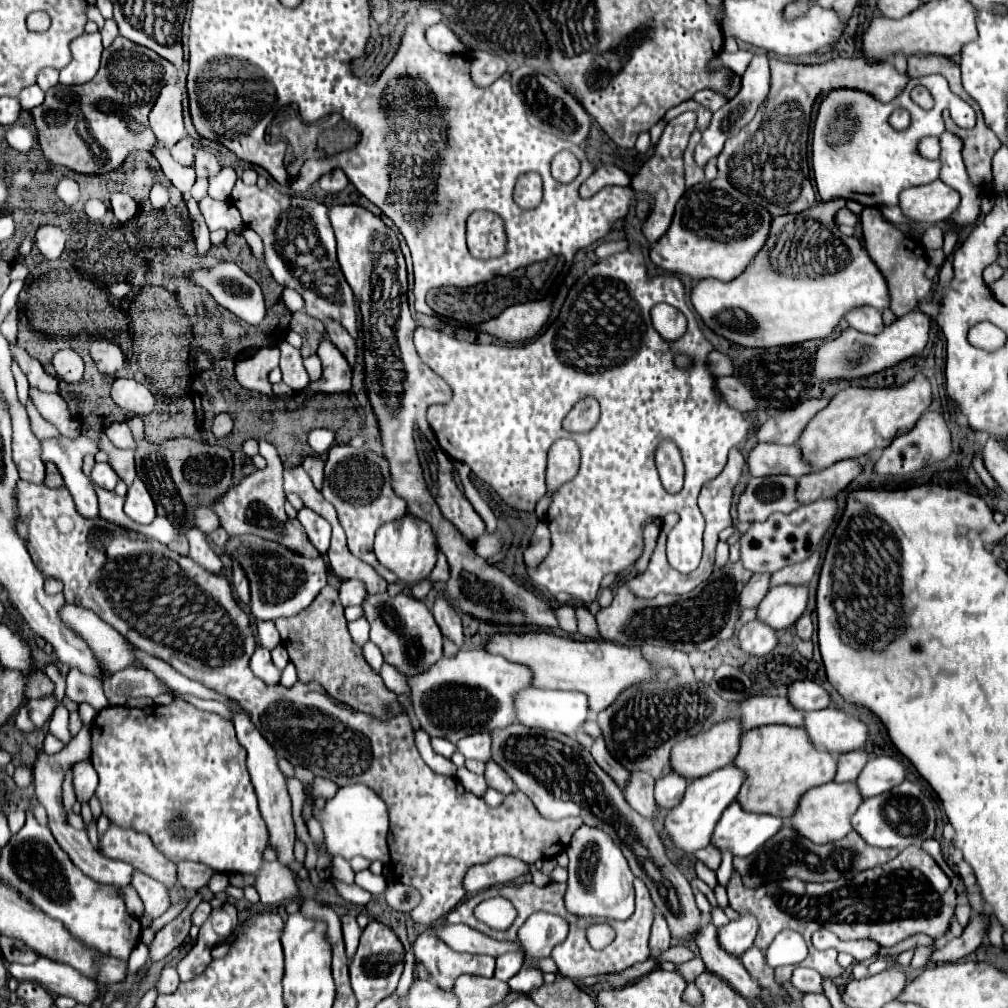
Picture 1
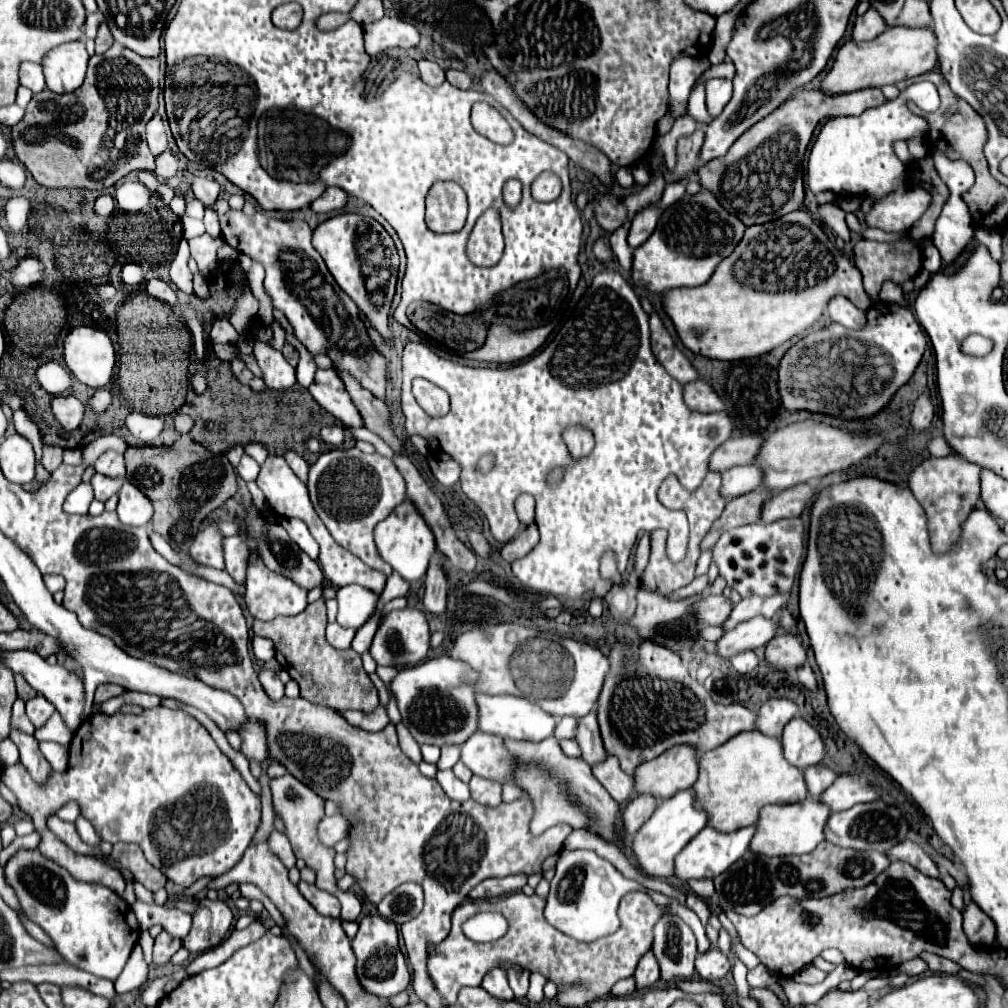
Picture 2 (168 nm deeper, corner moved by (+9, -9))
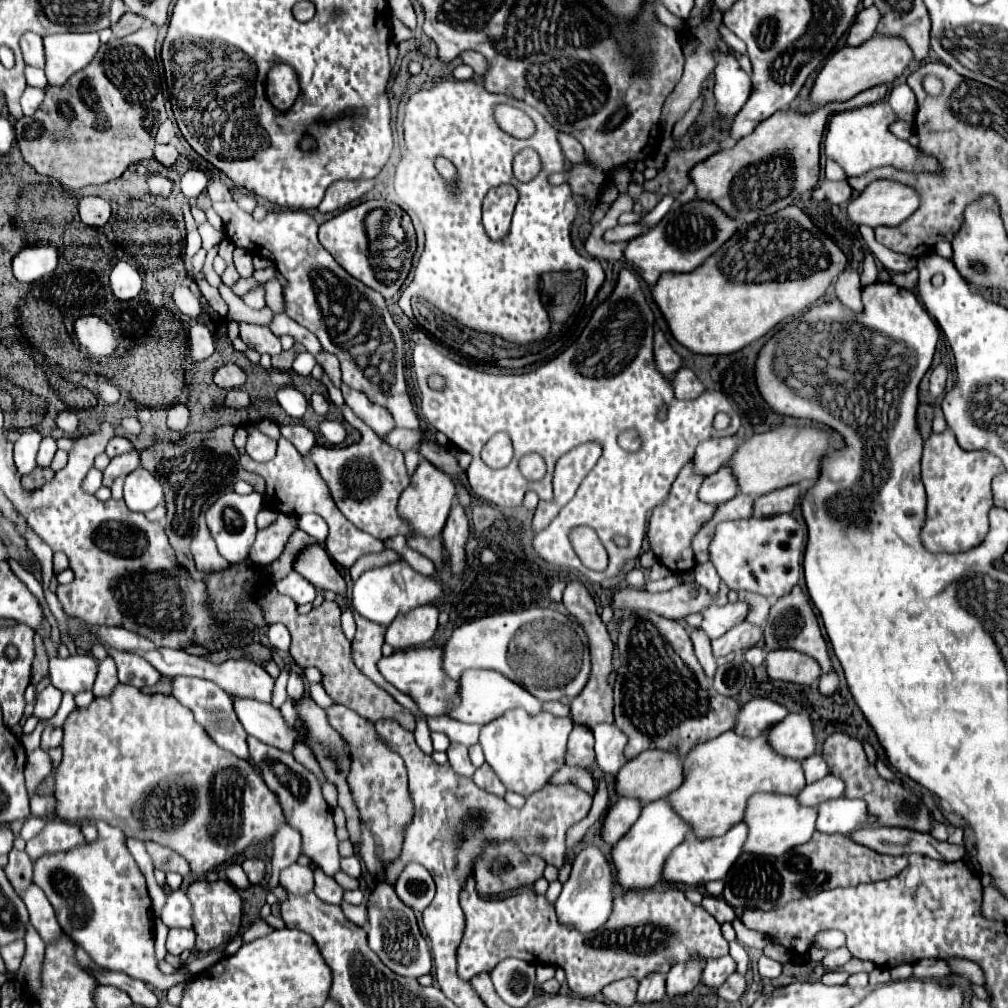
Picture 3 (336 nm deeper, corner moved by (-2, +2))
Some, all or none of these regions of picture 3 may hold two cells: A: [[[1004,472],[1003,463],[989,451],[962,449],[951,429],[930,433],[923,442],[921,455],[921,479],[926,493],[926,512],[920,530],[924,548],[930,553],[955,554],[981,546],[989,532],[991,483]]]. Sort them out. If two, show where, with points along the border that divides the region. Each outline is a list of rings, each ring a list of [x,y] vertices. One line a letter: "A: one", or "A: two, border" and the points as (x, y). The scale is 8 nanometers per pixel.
A: one

